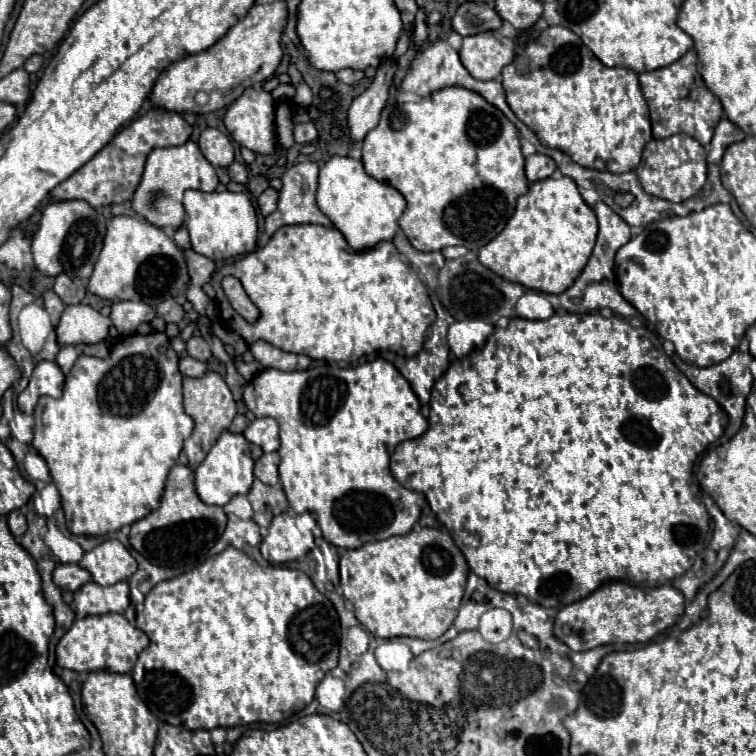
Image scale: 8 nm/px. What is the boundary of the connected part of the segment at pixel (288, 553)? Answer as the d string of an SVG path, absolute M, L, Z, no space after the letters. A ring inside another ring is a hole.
M311 513L275 515L269 525L269 535L261 541L261 555L269 563L293 561L315 547L313 527L315 517Z

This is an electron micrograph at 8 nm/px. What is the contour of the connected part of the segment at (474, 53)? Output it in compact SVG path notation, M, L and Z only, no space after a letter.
M483 31L477 35L463 37L463 47L459 55L463 65L475 79L497 79L501 75L501 69L509 65L515 57L515 41L509 37L503 37L499 31Z

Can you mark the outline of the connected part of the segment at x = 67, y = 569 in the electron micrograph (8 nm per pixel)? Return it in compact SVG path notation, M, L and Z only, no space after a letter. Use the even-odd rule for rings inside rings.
M75 563L71 565L57 565L53 571L53 581L57 587L67 591L77 591L83 583L91 581L91 573Z

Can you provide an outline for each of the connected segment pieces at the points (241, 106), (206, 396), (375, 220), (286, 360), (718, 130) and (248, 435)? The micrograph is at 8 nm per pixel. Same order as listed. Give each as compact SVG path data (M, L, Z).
M247 87L241 97L237 97L229 107L227 107L227 113L225 113L225 119L223 119L227 131L231 133L231 137L255 151L255 153L263 153L263 155L269 155L275 151L277 147L277 141L275 141L275 103L273 103L273 97L271 93L267 93L265 89L253 89L253 87Z
M209 371L203 377L183 377L183 407L185 413L195 421L195 429L191 433L189 439L185 439L185 455L189 457L189 463L195 467L203 461L203 455L207 455L207 451L211 449L211 443L215 443L215 439L231 425L233 417L237 415L237 407L235 407L235 399L223 379L223 375Z
M333 155L319 169L317 205L333 221L333 225L343 233L347 243L355 251L363 251L363 249L375 247L379 241L391 241L395 237L399 229L397 221L407 203L405 203L405 197L395 187L367 175L359 159Z
M255 341L255 343L251 343L249 349L251 349L253 357L263 367L275 367L281 371L295 371L295 369L307 369L311 365L311 359L307 355L287 353L267 341Z
M721 119L715 127L715 133L713 133L713 139L709 143L709 155L707 155L707 161L709 163L719 163L725 149L731 145L731 143L737 143L737 141L743 141L745 139L745 133L733 125L729 119Z
M271 417L255 419L243 435L247 441L259 445L265 453L273 453L279 449L279 425Z

